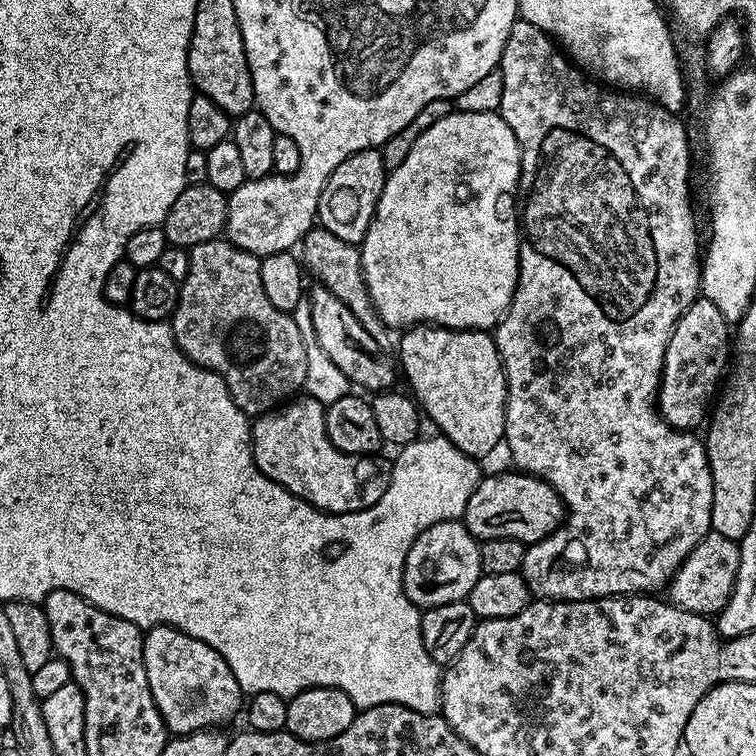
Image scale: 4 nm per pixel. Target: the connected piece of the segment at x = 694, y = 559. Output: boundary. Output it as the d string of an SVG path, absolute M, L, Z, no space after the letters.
M715 530L708 533L690 550L682 566L673 574L666 585L666 599L669 604L699 616L715 617L726 606L734 590L734 582L740 565L740 545L737 541L718 534Z

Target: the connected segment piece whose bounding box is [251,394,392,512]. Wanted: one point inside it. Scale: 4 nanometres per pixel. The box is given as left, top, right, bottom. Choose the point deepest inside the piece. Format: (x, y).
(290, 445)

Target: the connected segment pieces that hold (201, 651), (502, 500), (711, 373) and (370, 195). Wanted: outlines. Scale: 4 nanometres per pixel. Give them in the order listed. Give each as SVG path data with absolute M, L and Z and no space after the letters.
M167 626L147 629L144 665L152 697L169 733L188 736L192 732L212 730L234 719L239 708L241 711L242 693L238 678L234 678L230 666L218 650L206 646L206 642L190 634Z
M519 470L511 471L496 472L481 479L474 494L470 494L470 502L466 502L463 522L470 534L481 542L494 538L514 538L521 540L525 546L536 544L554 534L554 530L563 524L566 515L564 503L544 480Z
M703 298L694 301L674 326L674 334L666 346L658 397L660 414L671 428L692 430L697 427L695 424L705 423L710 405L725 379L726 369L730 364L728 328L730 322L722 318L722 310L718 310L714 302Z
M371 148L358 154L350 154L334 174L326 182L322 190L322 198L318 202L319 227L322 227L340 238L343 242L360 245L366 238L366 230L374 218L374 210L378 206L378 198L384 189L386 169L379 150Z

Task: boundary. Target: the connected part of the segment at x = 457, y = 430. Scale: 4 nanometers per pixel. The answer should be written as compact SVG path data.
M417 324L405 331L398 340L398 368L408 379L411 395L414 397L421 413L425 417L428 416L436 423L435 431L441 436L445 436L454 446L458 446L458 450L462 450L470 457L481 458L480 456L488 456L496 447L501 447L504 438L504 403L508 397L508 387L504 381L504 367L500 361L500 355L496 349L495 339L487 331L484 330L457 330L455 328L437 328L427 324Z

